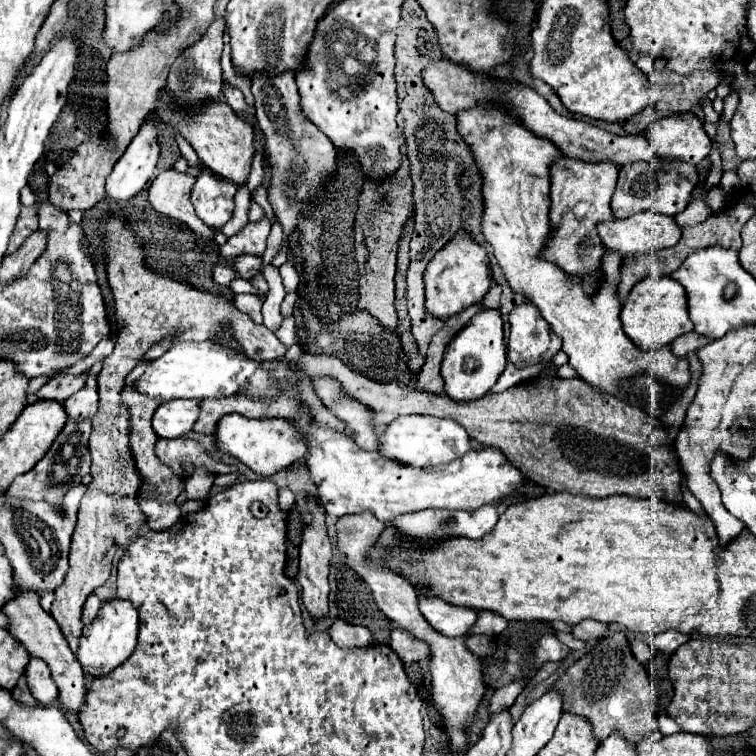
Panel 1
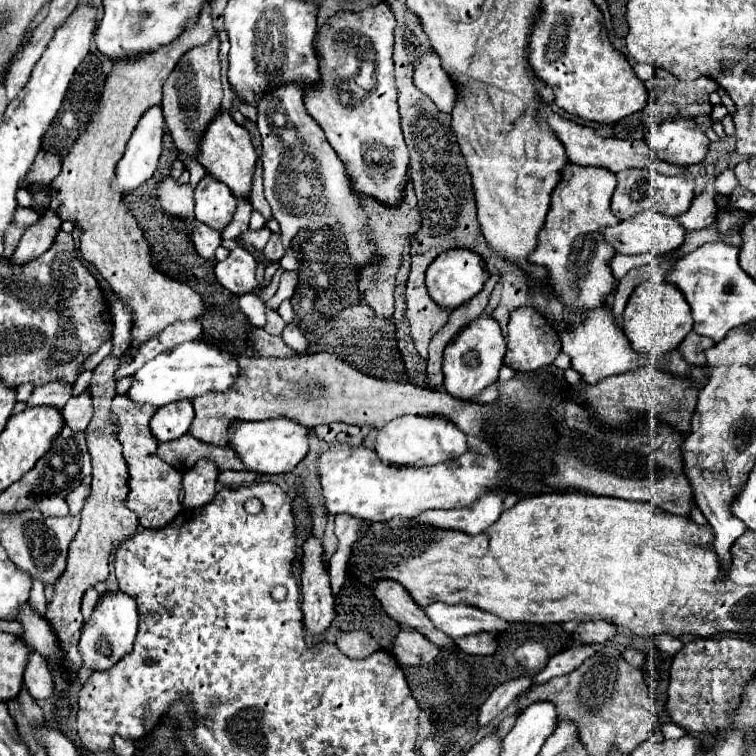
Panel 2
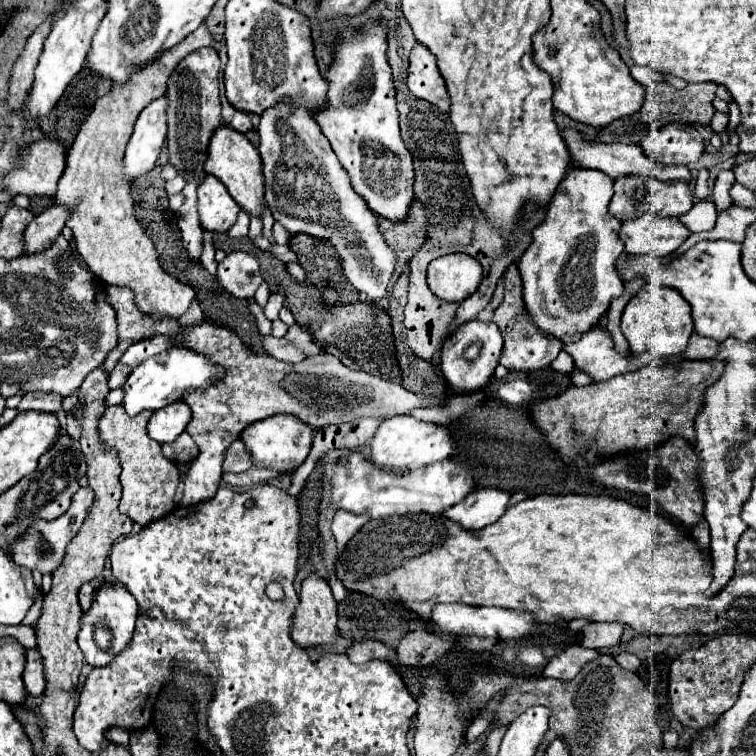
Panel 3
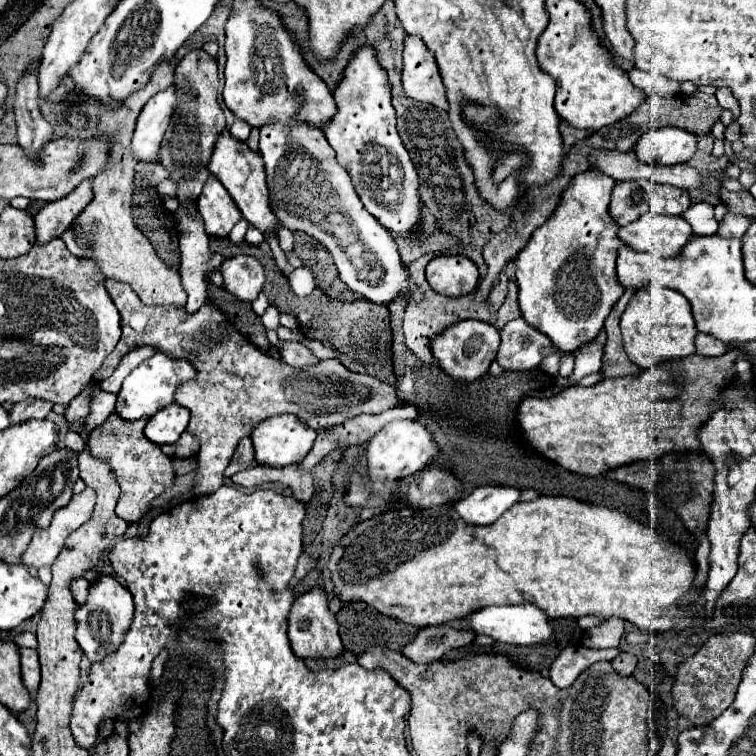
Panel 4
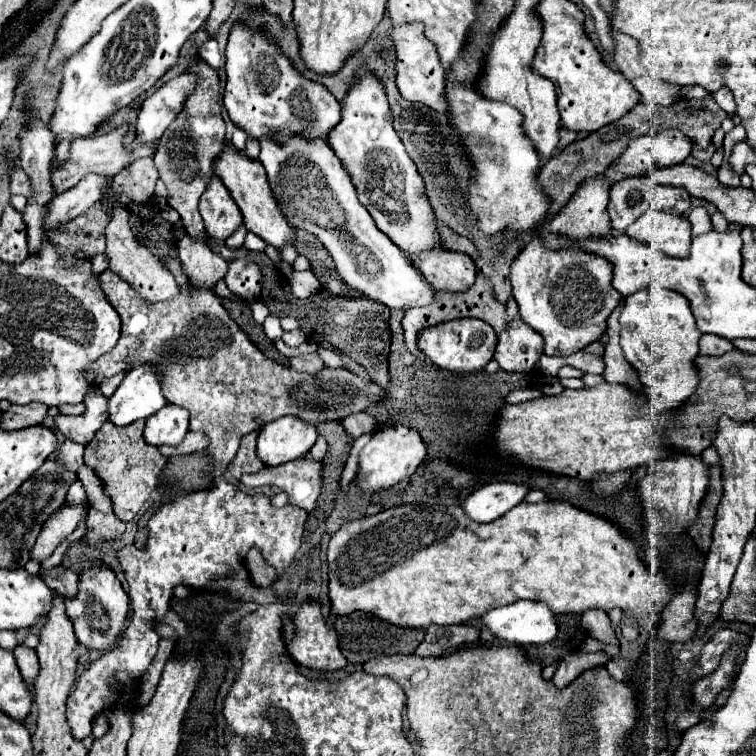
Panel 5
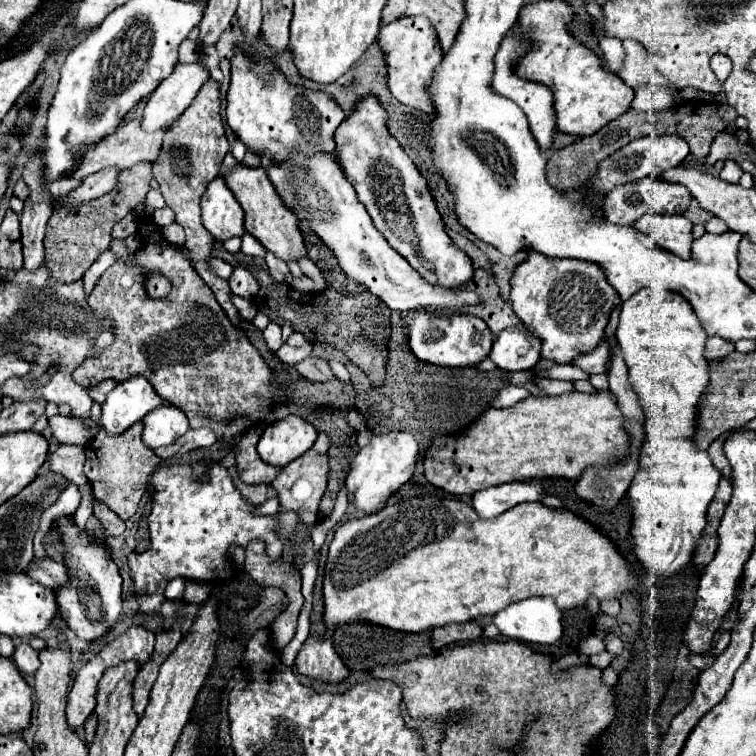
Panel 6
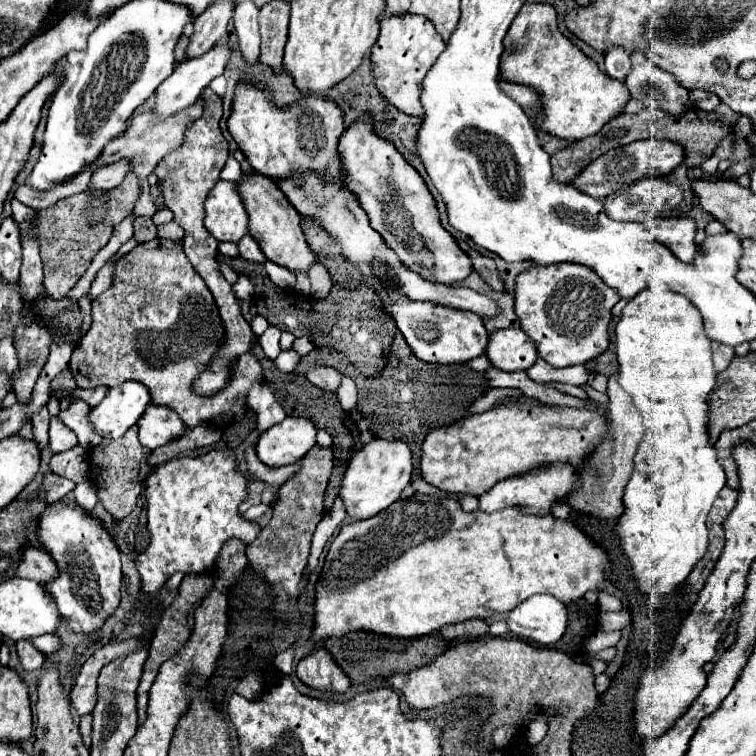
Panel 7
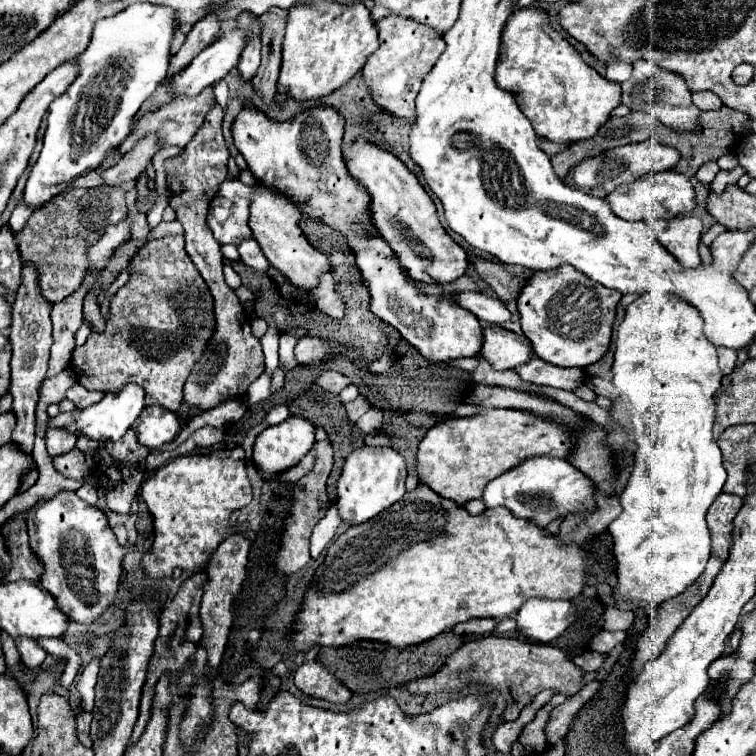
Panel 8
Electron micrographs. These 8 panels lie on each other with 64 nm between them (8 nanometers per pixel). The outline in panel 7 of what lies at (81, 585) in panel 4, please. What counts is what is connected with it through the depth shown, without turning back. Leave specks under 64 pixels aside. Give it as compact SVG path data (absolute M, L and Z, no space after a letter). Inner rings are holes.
M28 544L28 548L24 548L24 556L18 564L16 576L20 578L34 578L40 584L46 584L48 580L52 580L54 576L58 576L58 566L52 564L54 560L44 554L40 548Z

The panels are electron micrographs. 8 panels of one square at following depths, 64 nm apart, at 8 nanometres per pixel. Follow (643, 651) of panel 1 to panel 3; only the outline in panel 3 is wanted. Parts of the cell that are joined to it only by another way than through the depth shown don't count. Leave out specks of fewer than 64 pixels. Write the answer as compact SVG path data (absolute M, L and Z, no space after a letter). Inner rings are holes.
M620 652L616 658L614 658L624 670L630 670L630 672L636 672L640 668L640 660L638 656L630 654L630 652Z

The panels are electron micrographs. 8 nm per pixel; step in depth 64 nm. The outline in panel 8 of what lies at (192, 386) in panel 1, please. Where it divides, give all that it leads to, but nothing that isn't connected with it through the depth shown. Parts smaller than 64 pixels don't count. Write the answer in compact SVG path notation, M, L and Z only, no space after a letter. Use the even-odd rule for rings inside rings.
M128 384L118 392L106 394L98 404L80 410L74 416L74 422L64 426L64 430L74 434L74 436L92 438L96 442L104 442L104 440L114 442L114 440L120 440L126 434L126 430L134 424L134 420L140 416L142 410L144 410L144 390L140 386L136 386L136 384Z

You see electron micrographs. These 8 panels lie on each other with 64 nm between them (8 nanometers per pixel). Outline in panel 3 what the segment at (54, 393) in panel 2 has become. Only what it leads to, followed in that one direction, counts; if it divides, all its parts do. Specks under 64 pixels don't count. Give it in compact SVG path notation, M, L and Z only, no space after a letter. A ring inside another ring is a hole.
M30 392L26 394L20 404L18 410L26 412L26 410L34 410L34 412L56 412L62 406L62 398L56 394L42 394L42 392Z

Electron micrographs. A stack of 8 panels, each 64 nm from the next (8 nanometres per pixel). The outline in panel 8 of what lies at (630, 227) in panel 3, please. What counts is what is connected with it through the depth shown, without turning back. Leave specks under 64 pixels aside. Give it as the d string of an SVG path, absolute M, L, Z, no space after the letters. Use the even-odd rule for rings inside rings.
M686 216L686 218L672 218L672 220L656 220L652 222L652 230L656 240L684 268L700 266L700 254L698 254L698 244L702 236L700 218Z

